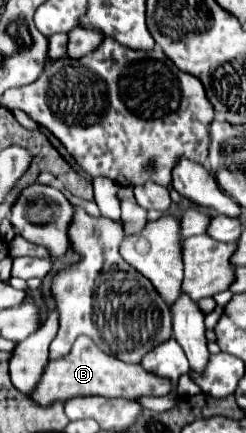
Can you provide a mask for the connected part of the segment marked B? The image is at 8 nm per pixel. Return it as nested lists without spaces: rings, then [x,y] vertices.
[[[81,335],[65,357],[49,359],[49,363],[45,365],[41,373],[41,379],[29,393],[29,399],[41,407],[49,407],[55,401],[67,401],[79,395],[105,395],[105,397],[135,399],[137,395],[167,395],[167,393],[169,393],[169,383],[161,383],[161,379],[143,371],[141,365],[121,363],[119,359],[105,355],[89,337]]]

